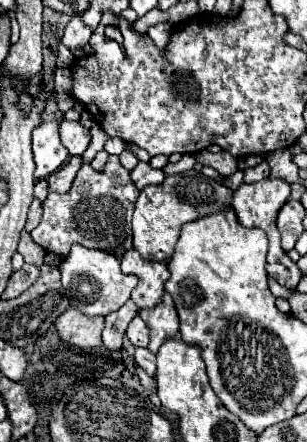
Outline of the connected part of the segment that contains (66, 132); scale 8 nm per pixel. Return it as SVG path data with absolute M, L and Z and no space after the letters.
M62 121L60 123L60 141L70 155L82 155L90 145L90 133L80 123Z

